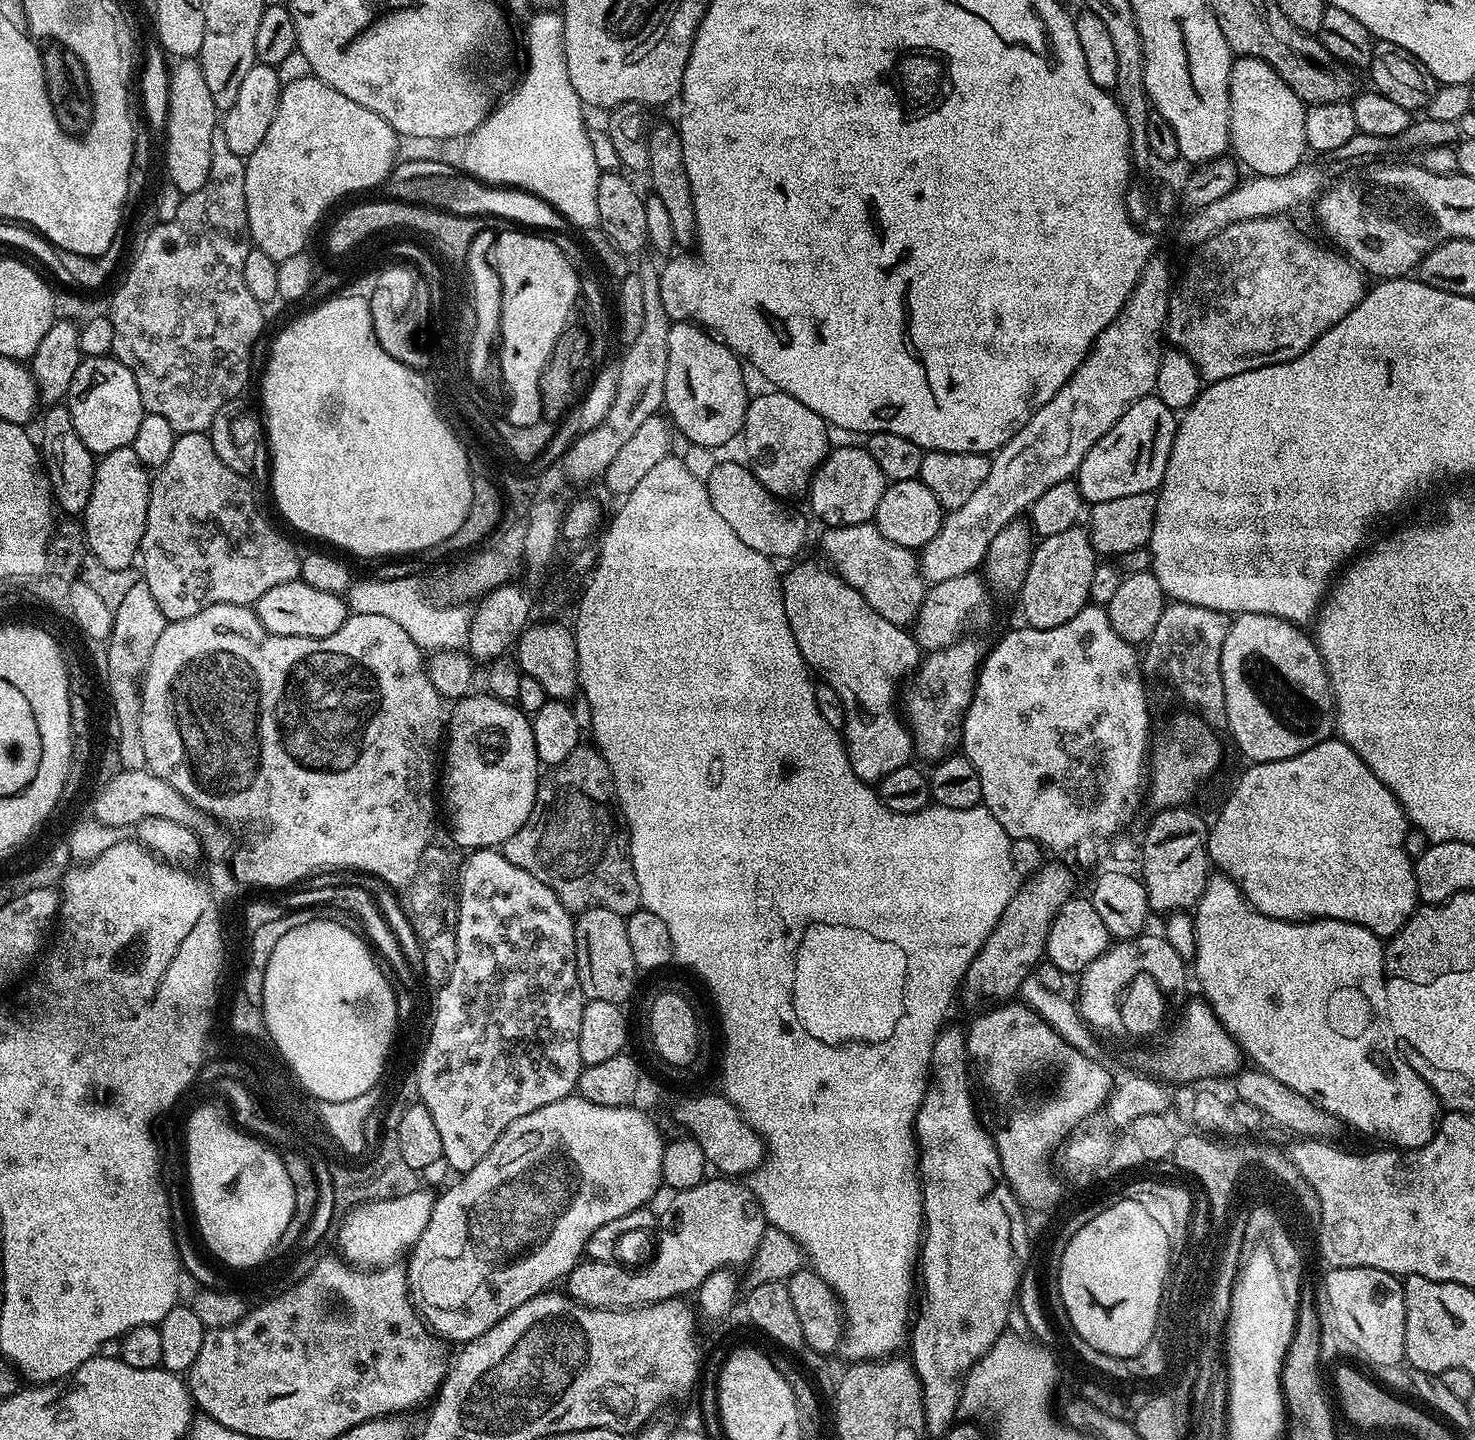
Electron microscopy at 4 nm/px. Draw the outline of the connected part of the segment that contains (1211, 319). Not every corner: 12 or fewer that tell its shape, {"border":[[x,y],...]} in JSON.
{"border":[[1283,215],[1226,226],[1168,306],[1208,382],[1298,358],[1366,291]]}

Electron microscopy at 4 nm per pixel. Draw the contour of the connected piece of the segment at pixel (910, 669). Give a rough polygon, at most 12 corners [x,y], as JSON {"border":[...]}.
{"border":[[793,563],[804,663],[840,696],[848,761],[875,785],[913,759],[896,682],[922,649],[831,567]]}

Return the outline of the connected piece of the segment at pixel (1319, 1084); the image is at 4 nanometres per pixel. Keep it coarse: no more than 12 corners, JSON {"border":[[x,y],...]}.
{"border":[[1223,874],[1196,980],[1261,1072],[1364,1136],[1430,1142],[1384,944],[1275,920]]}

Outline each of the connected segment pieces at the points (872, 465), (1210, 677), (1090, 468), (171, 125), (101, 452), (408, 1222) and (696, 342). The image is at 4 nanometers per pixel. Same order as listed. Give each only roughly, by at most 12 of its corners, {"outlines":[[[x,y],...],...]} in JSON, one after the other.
{"outlines":[[[833,447],[806,501],[825,529],[866,524],[885,487],[867,447]],[[1165,603],[1142,656],[1203,723],[1223,725],[1230,616]],[[1144,396],[1082,458],[1089,505],[1156,492],[1178,416]],[[199,59],[171,65],[164,164],[202,190],[218,126]],[[84,356],[66,403],[97,458],[132,445],[145,413],[134,374]],[[406,1195],[342,1218],[339,1255],[361,1270],[397,1263],[422,1232]],[[673,323],[664,408],[689,445],[744,431],[742,361]]]}

